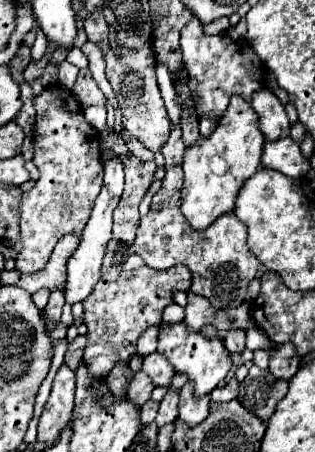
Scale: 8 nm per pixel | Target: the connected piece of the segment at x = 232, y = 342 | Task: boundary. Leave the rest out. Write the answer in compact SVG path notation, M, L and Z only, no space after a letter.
M230 330L230 332L226 332L224 344L226 344L228 352L242 354L244 348L246 348L246 332L242 332L242 330Z

